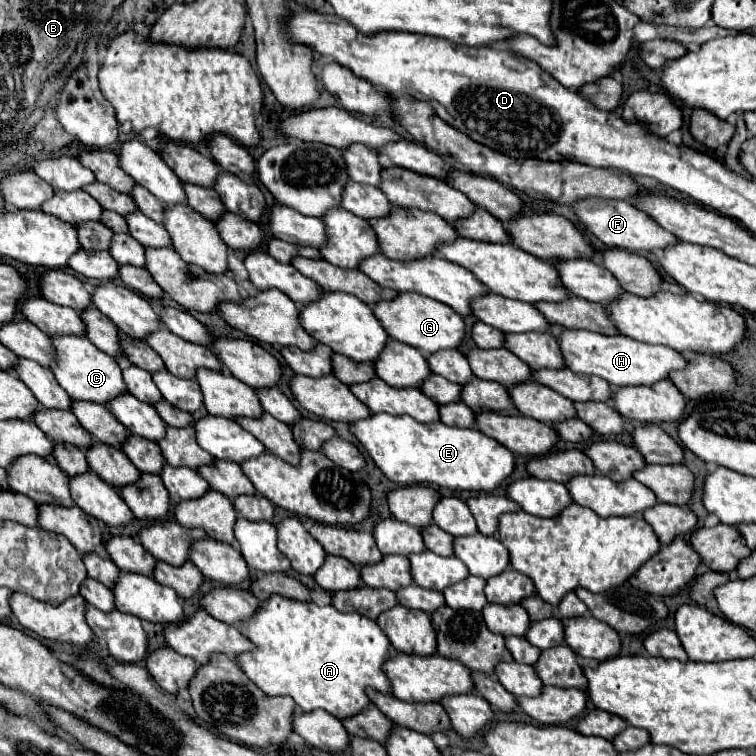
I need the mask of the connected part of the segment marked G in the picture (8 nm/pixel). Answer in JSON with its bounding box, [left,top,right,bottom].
[374,292,466,354]

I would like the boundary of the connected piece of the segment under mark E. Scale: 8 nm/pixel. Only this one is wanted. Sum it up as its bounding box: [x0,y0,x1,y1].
[350,414,514,492]

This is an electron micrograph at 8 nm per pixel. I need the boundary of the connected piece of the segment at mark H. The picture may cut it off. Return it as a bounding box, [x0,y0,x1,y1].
[560,330,688,386]

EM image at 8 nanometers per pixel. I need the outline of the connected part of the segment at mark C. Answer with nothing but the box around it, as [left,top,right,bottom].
[50,336,128,404]

